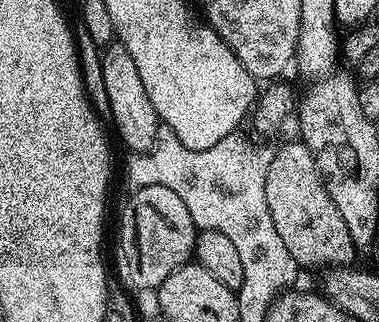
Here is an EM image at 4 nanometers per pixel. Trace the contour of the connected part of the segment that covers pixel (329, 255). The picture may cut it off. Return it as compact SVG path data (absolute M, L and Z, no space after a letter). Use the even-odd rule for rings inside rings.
M304 142L287 143L274 152L271 167L267 167L267 207L275 219L275 231L283 238L287 251L297 260L298 266L310 265L313 269L328 271L349 267L359 256L359 250L339 215L339 207L331 203L327 187L315 167L315 159Z

